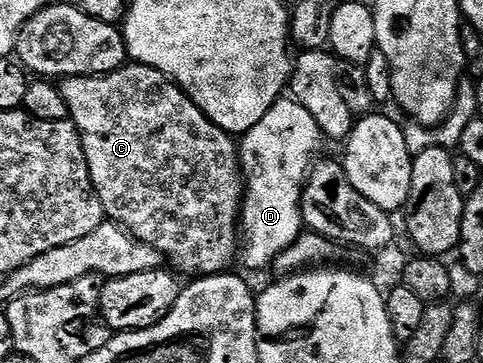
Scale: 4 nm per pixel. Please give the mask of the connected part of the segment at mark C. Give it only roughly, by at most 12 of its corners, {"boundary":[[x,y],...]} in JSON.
{"boundary":[[128,62],[58,87],[105,217],[188,278],[238,256],[237,141]]}

